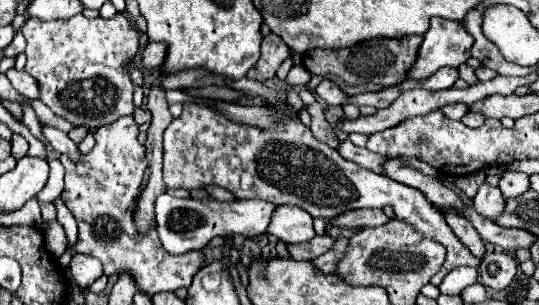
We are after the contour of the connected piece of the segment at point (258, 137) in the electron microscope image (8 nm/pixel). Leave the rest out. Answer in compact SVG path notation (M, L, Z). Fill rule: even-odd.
M186 102L180 118L174 118L164 134L164 184L168 188L184 190L220 184L236 198L260 198L276 206L292 204L312 214L312 218L324 220L332 220L348 210L384 208L390 204L396 218L412 224L422 236L438 240L446 248L446 260L438 274L432 276L432 284L438 286L442 278L458 266L478 268L481 260L474 258L468 248L456 240L454 232L444 222L444 216L424 200L424 194L340 158L338 150L332 150L328 144L322 144L312 136L310 128L302 124L298 114L288 114L288 104L262 102L262 106L278 116L274 126L266 130L232 122L204 102ZM244 170L254 178L248 192L240 188L240 174Z

